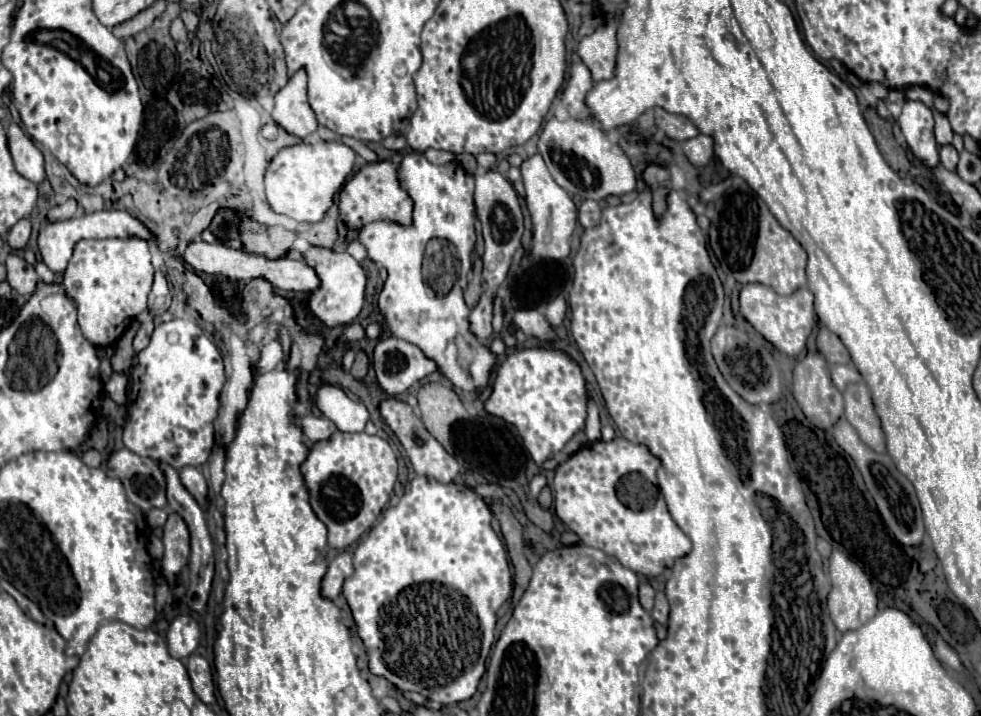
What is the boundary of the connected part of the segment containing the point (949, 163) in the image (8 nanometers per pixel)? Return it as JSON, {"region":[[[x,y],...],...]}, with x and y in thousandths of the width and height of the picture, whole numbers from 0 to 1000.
{"region":[[[961,203],[959,211],[957,211],[957,222],[959,222],[959,230],[967,239],[973,239],[976,236],[976,228],[978,228],[978,214],[973,211],[971,203]]]}

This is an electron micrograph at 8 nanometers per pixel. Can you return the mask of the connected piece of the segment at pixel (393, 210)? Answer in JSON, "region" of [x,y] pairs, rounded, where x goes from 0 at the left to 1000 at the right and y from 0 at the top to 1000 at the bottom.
{"region":[[[399,225],[370,230],[368,239],[362,242],[360,250],[356,250],[346,270],[346,297],[348,306],[354,311],[354,317],[358,320],[368,320],[372,311],[384,306],[419,311],[419,295],[421,295],[421,281],[417,278],[417,272],[413,272],[413,267],[409,267],[405,256],[405,233]]]}

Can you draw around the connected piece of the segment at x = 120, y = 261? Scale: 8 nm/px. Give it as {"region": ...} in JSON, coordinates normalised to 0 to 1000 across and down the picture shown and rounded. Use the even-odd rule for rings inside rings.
{"region":[[[142,331],[83,334],[66,376],[64,401],[68,415],[78,426],[78,448],[89,476],[99,485],[119,479],[134,448],[150,432],[156,384],[152,337]]]}

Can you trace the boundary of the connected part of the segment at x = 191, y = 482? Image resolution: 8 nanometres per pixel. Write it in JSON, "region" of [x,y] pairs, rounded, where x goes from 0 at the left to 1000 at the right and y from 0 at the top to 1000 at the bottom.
{"region":[[[187,652],[182,658],[182,666],[185,666],[185,675],[189,677],[189,683],[201,697],[201,703],[209,705],[209,697],[211,697],[211,672],[207,666],[207,661],[199,652]]]}

